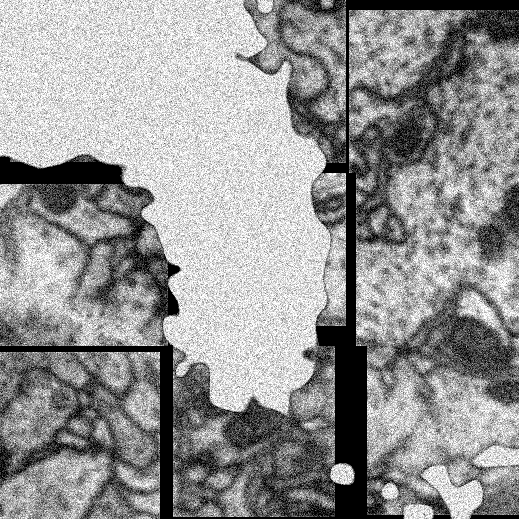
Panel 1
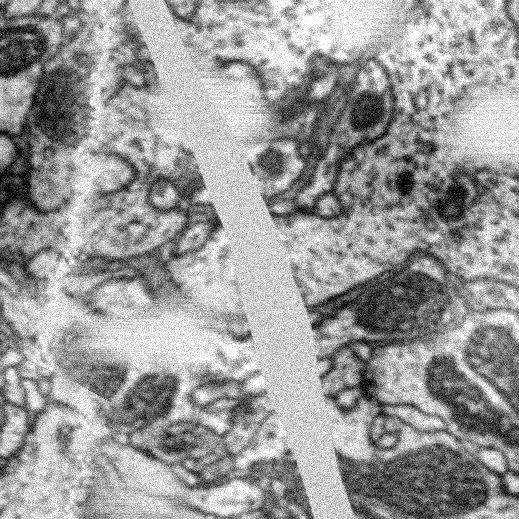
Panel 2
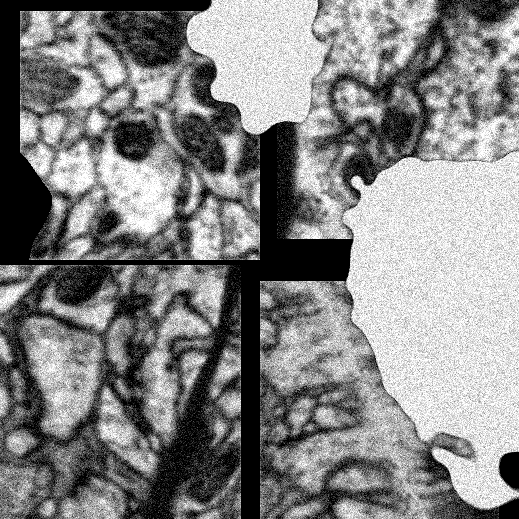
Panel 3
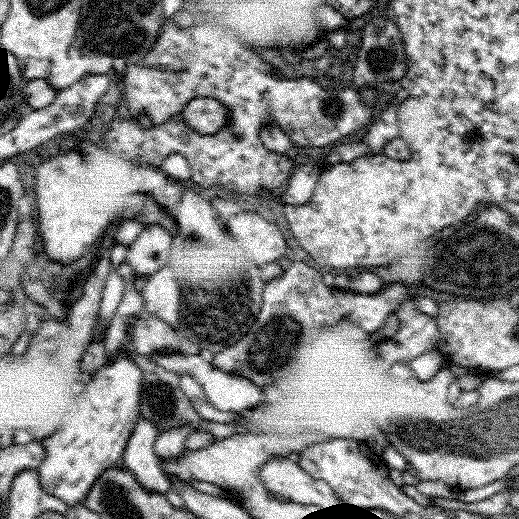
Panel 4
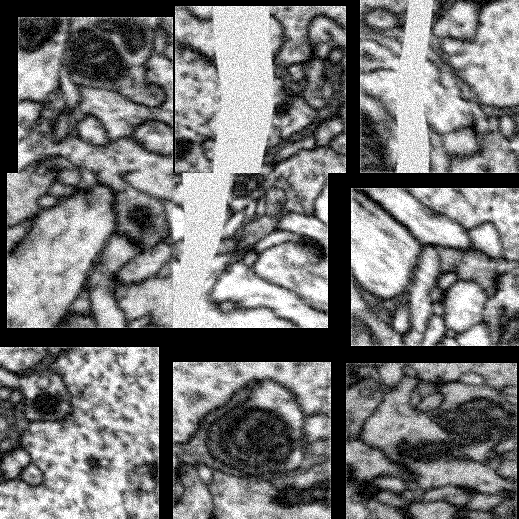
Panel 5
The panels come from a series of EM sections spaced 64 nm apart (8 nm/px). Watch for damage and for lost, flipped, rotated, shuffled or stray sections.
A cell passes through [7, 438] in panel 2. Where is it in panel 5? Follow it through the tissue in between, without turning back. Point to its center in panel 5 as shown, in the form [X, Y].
[68, 176]

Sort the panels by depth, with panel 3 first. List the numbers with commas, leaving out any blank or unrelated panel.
3, 1, 5, 4, 2

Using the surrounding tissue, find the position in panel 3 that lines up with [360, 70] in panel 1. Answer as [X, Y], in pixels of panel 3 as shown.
[345, 57]

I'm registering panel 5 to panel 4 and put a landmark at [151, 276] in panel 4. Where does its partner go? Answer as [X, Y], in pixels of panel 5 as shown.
[464, 325]

